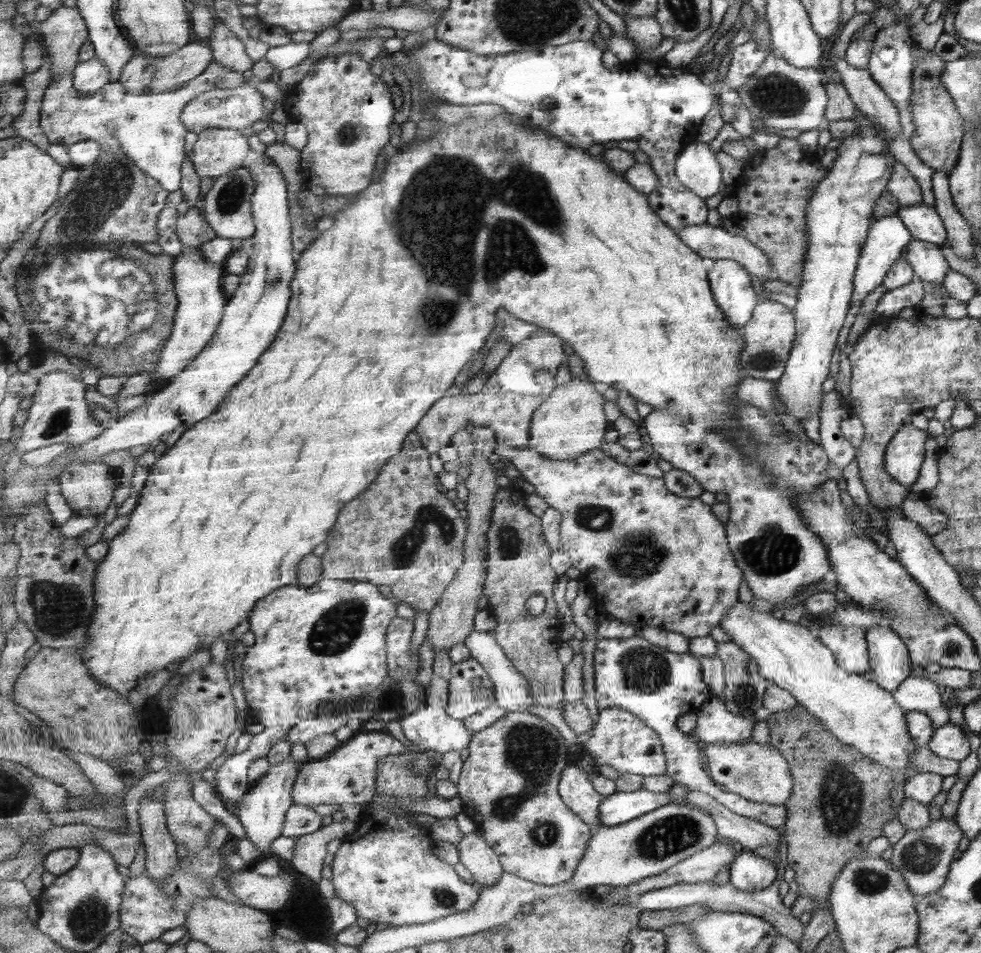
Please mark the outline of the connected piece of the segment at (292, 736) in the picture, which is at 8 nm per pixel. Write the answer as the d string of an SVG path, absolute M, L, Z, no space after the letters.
M347 716L315 717L296 724L287 734L286 738L291 744L304 744L308 746L311 740L324 734L333 734L347 724Z

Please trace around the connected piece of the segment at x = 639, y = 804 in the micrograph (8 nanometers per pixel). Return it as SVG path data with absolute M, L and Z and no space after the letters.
M642 788L631 792L617 791L600 802L600 822L602 826L625 824L669 803L667 792L653 793Z

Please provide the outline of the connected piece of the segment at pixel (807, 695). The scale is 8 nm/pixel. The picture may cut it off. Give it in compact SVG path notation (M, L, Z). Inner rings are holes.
M753 601L736 602L722 618L720 628L757 661L759 674L765 680L793 695L807 714L820 718L825 728L841 742L889 767L899 776L906 772L907 756L917 746L908 737L903 710L891 693L881 689L873 680L865 680L862 675L839 668L835 655L818 637L821 628L803 627L775 618L772 613L759 612L753 608Z

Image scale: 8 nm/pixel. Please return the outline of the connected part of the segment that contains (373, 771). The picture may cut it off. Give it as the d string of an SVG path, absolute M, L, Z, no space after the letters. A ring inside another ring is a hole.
M384 730L357 732L327 758L308 759L302 763L292 794L294 804L313 806L352 802L367 807L377 793L376 782L380 760L391 755L402 755L403 752L405 746Z

